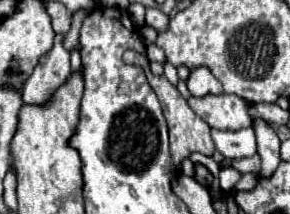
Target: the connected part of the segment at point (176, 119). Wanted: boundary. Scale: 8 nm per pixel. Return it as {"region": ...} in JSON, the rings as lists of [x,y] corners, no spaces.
{"region":[[[126,51],[124,53],[124,63],[128,65],[140,65],[148,77],[148,83],[152,85],[152,89],[156,91],[160,103],[162,103],[162,111],[164,111],[164,117],[168,121],[168,133],[170,133],[170,155],[172,155],[172,167],[176,171],[180,171],[180,165],[186,157],[190,157],[190,153],[198,151],[202,155],[212,155],[214,153],[214,141],[210,137],[210,129],[208,125],[204,125],[204,121],[200,121],[200,117],[196,117],[196,113],[192,113],[192,109],[188,107],[188,103],[182,99],[182,95],[178,93],[178,89],[174,85],[168,83],[168,79],[162,75],[162,77],[156,77],[150,73],[150,61],[136,53],[136,51]]]}

